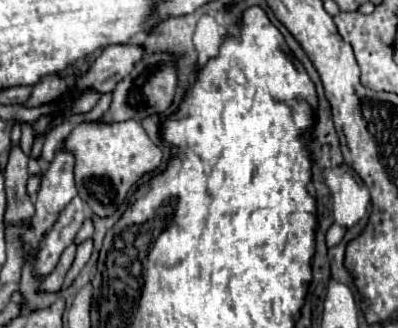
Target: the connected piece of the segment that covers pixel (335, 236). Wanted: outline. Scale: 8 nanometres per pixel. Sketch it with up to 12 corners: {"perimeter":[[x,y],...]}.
{"perimeter":[[333,224],[326,234],[328,248],[343,239],[346,229]]}

